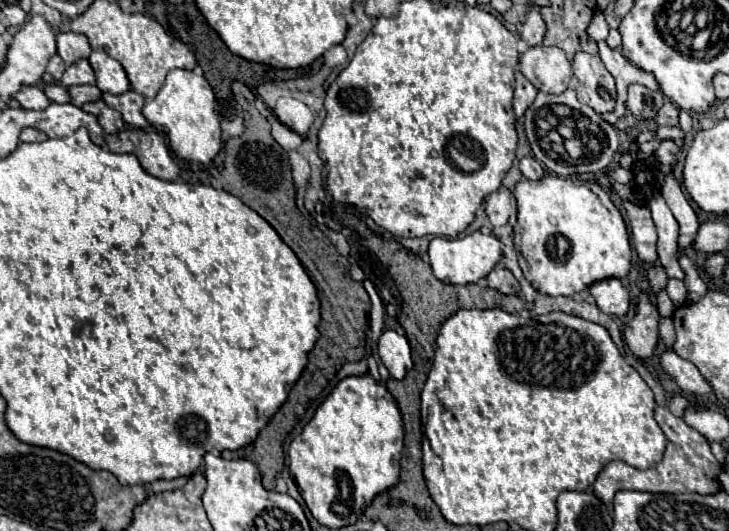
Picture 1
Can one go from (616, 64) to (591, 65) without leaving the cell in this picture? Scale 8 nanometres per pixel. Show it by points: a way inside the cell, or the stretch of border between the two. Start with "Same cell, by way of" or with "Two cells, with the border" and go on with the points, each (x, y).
Two cells, with the border (597, 53), (602, 63), (604, 63), (604, 67), (615, 77), (617, 87), (616, 108), (612, 112), (600, 114)

